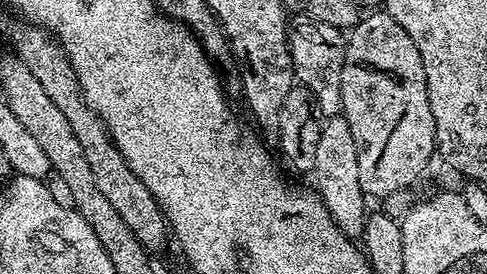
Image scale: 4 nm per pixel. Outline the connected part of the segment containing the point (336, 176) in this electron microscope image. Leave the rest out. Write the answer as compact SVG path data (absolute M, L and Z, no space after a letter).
M344 116L327 118L320 127L318 152L314 155L314 167L310 177L311 180L316 180L315 192L319 193L320 200L328 208L328 213L335 219L336 225L348 237L360 239L364 236L364 222L366 220L364 201L366 202L366 195L362 191L362 183L358 183L358 147L354 147L355 138L355 135L350 131L350 123L346 121Z

